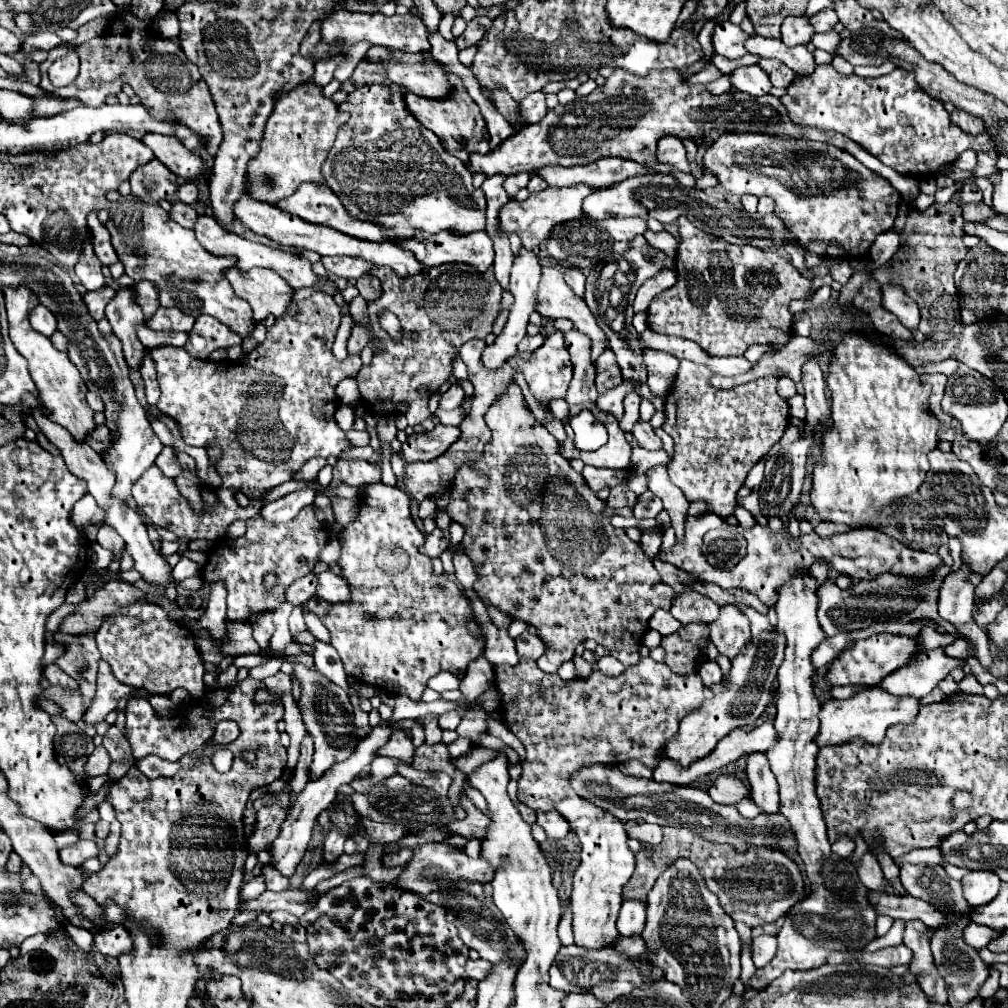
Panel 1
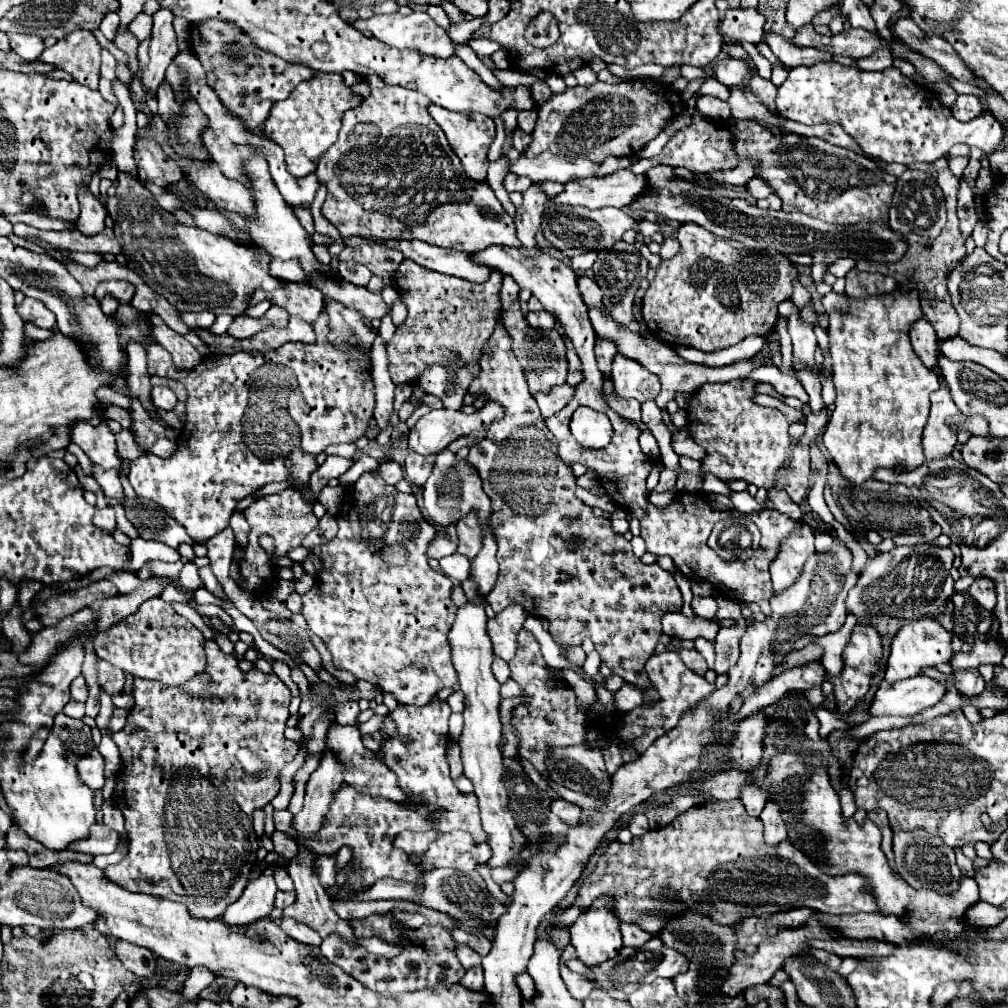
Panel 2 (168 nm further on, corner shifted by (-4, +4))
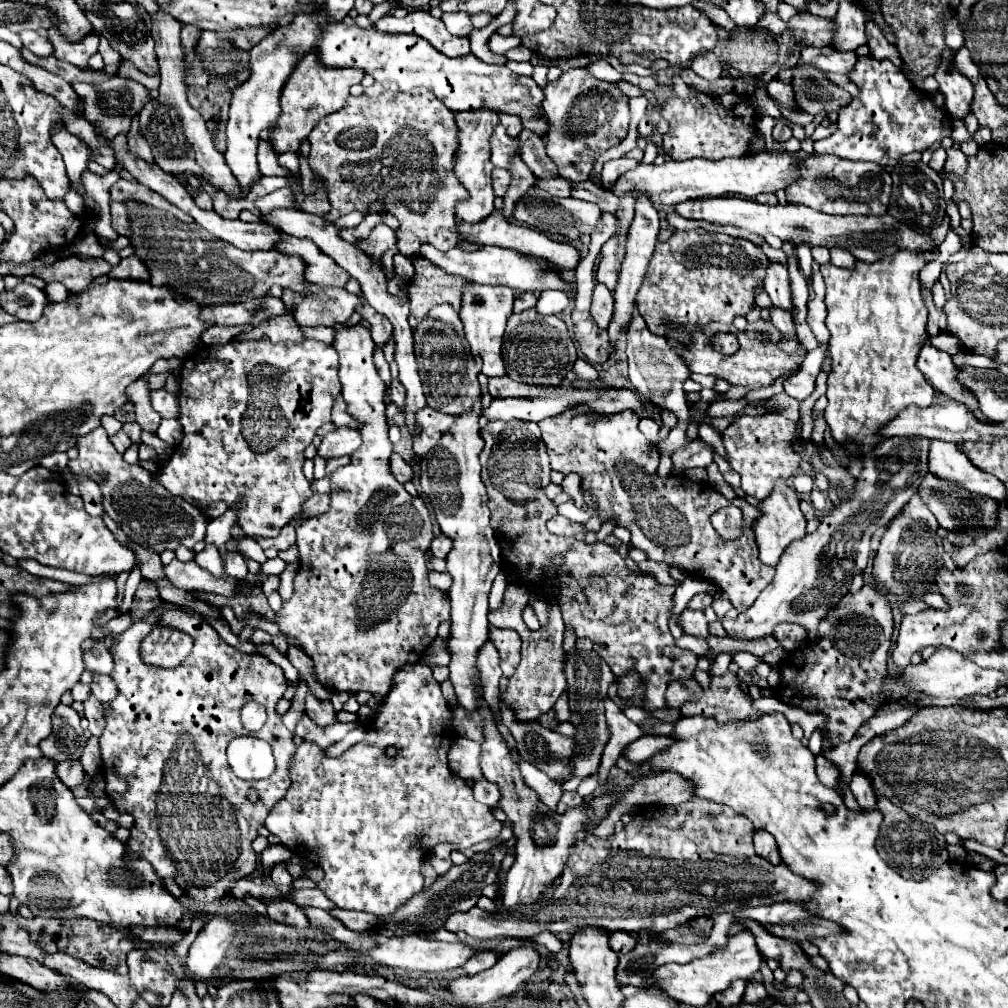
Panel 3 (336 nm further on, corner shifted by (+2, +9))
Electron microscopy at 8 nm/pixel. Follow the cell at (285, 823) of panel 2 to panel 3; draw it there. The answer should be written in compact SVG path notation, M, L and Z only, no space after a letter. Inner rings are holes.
M424 662L404 666L404 670L396 674L392 690L380 700L368 720L362 742L354 744L338 758L328 758L314 742L302 742L298 746L290 772L292 786L286 798L270 810L266 828L278 836L286 848L304 854L324 870L318 888L338 908L370 912L376 916L392 914L402 902L424 888L420 862L430 856L436 844L452 842L464 852L474 844L496 840L502 830L502 822L492 816L490 808L476 802L472 788L468 788L460 776L450 772L448 750L454 740L452 708L444 700L440 684L432 676L432 668ZM388 748L394 748L396 754L386 756Z

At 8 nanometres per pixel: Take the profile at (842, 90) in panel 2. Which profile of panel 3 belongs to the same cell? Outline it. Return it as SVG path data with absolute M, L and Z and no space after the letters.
M872 56L858 58L856 68L848 76L860 88L860 96L852 98L852 102L838 112L838 130L832 136L817 141L814 152L834 154L846 160L876 162L878 166L896 166L904 154L924 152L936 140L942 140L950 134L950 116L946 114L946 110L938 108L928 92L914 88L912 82L902 74L902 70L896 68L890 60L876 60Z

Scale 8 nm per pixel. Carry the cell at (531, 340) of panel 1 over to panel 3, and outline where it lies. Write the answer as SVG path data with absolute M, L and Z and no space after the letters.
M546 290L542 292L536 310L540 314L560 314L562 310L566 310L570 306L570 296L566 292L560 290Z

